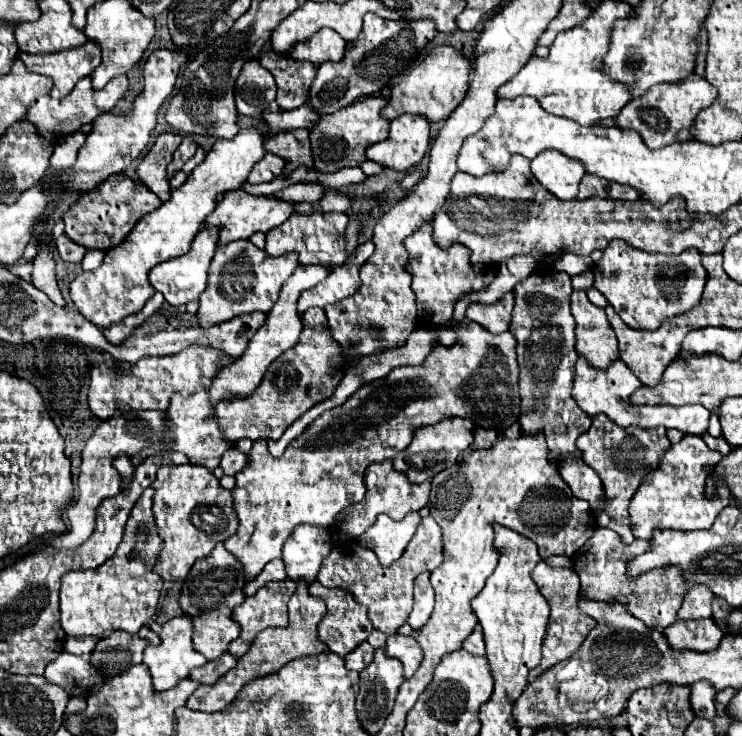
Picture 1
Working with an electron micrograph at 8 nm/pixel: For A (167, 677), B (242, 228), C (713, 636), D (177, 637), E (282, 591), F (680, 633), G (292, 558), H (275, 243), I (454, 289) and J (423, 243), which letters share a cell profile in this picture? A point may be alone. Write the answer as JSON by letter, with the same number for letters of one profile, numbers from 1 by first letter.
{"A":1,"B":2,"C":3,"D":1,"E":4,"F":3,"G":5,"H":6,"I":7,"J":7}

